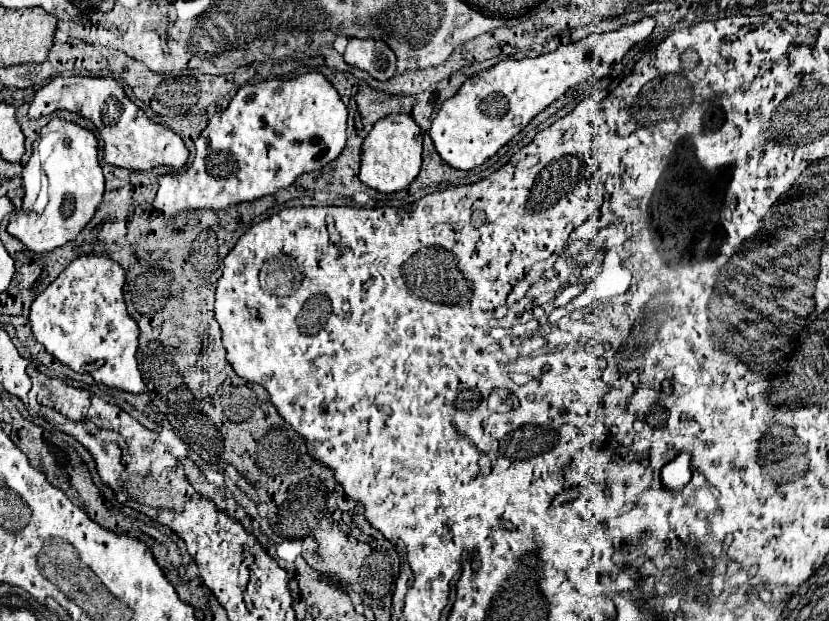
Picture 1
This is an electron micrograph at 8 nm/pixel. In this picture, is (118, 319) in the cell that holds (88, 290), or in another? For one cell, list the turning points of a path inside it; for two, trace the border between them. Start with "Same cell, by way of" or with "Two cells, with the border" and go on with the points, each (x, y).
Same cell, by way of (91, 297), (99, 299), (110, 315)

